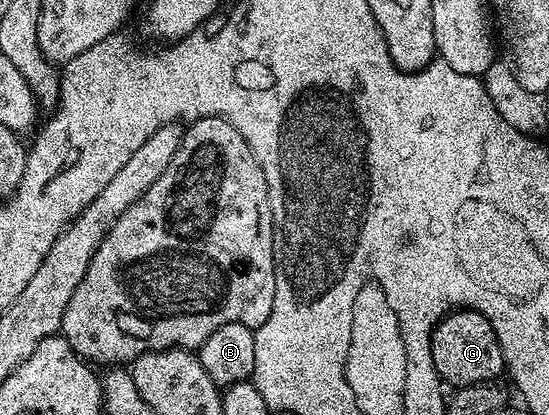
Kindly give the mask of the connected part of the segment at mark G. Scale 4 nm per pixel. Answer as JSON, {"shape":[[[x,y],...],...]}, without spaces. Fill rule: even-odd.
{"shape":[[[456,310],[444,316],[431,332],[431,353],[440,381],[455,384],[456,389],[469,384],[495,382],[505,372],[503,351],[497,342],[497,334],[480,312]]]}

